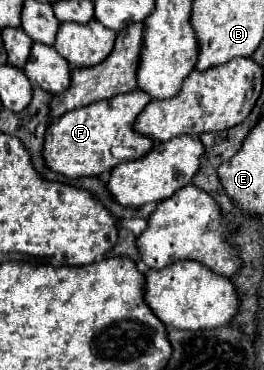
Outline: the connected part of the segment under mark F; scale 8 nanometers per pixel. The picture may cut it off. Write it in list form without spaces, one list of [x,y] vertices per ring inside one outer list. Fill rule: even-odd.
[[[135,89],[127,95],[115,95],[111,99],[103,99],[99,103],[91,103],[85,107],[79,107],[75,111],[67,111],[59,119],[47,127],[45,141],[43,141],[43,161],[45,165],[69,179],[75,177],[93,177],[103,175],[105,171],[111,171],[119,161],[111,155],[114,147],[125,147],[135,151],[136,159],[139,159],[153,147],[153,141],[139,135],[133,129],[133,121],[139,115],[139,111],[149,103],[149,95]]]

